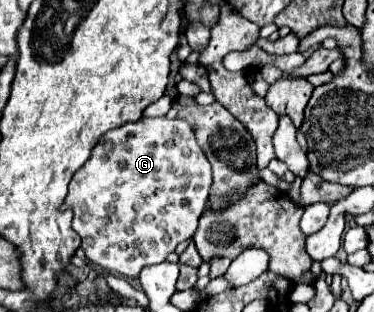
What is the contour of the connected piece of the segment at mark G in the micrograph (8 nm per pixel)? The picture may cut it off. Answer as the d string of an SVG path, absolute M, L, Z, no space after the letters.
M155 117L121 125L103 135L83 169L75 171L65 205L73 209L73 229L81 235L81 249L91 263L123 277L137 277L145 265L161 263L175 247L189 241L207 205L211 165L195 141L191 125L179 119Z

